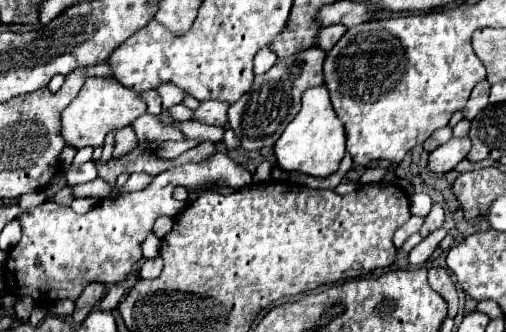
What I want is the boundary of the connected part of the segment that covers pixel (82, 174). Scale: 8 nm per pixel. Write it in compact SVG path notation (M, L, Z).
M87 161L87 163L83 163L79 169L69 167L69 169L65 171L65 175L67 175L67 183L69 183L69 185L89 183L89 181L97 179L97 169L95 169L95 163L93 163L93 161Z

